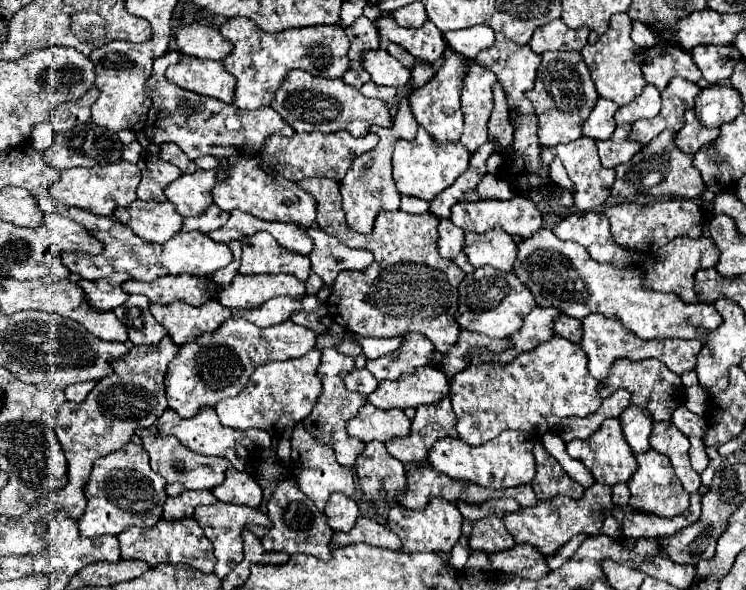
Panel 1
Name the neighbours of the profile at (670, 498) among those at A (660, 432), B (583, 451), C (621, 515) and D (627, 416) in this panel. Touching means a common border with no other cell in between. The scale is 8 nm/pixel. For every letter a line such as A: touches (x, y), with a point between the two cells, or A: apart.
A: touches (672, 468)
B: touches (636, 469)
C: touches (660, 515)
D: touches (642, 452)

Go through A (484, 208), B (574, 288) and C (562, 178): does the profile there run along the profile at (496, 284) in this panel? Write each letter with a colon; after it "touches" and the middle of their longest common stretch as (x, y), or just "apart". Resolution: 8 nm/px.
A: apart
B: touches (526, 286)
C: apart

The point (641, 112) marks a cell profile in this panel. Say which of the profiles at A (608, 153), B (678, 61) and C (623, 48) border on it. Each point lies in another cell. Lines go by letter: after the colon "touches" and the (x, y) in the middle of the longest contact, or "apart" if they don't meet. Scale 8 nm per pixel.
A: touches (624, 123)
B: touches (654, 86)
C: touches (634, 97)

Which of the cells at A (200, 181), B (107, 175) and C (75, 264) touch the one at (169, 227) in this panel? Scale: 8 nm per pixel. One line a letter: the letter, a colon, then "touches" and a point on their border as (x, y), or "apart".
A: touches (175, 208)
B: touches (125, 206)
C: touches (144, 239)

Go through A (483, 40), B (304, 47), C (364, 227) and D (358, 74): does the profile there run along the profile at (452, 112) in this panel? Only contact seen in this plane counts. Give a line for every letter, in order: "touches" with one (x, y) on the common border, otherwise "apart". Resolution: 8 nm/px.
A: touches (463, 55)
B: apart
C: touches (412, 112)
D: apart

